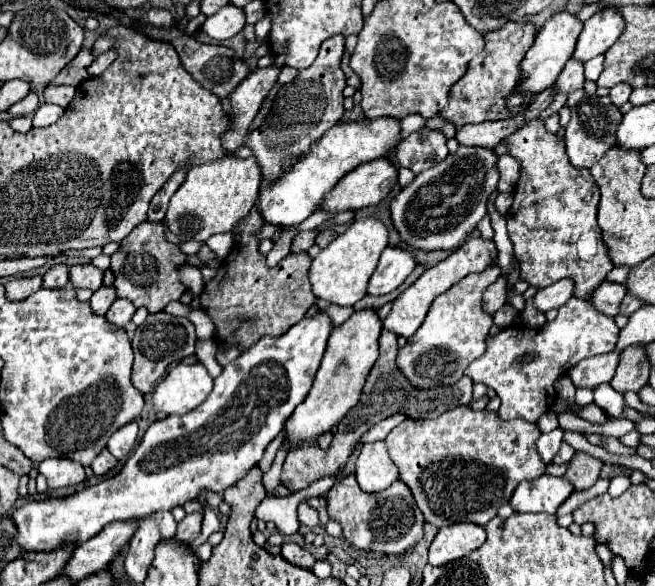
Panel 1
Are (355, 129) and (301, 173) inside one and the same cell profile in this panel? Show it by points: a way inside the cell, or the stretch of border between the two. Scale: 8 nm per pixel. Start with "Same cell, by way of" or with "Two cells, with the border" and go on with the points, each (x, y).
Same cell, by way of (320, 170)

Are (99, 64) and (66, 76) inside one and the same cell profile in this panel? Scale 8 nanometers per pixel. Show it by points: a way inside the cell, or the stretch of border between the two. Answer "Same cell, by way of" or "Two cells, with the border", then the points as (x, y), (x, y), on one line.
Two cells, with the border (89, 78), (87, 70), (95, 58)

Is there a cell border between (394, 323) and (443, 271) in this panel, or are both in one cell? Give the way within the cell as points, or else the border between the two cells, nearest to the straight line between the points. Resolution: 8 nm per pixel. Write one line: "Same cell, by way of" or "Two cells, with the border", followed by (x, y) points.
Same cell, by way of (395, 318), (417, 294)

